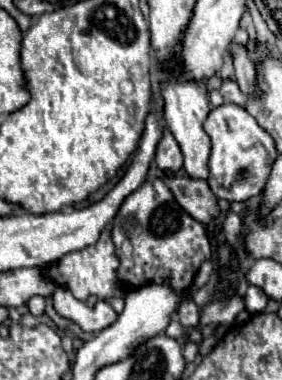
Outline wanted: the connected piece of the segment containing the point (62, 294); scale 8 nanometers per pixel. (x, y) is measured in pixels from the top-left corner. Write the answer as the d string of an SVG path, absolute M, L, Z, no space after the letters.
M57 288L53 292L53 308L59 316L75 322L83 332L99 332L117 320L115 310L107 302L99 300L93 308L89 308L85 302L73 298L73 294L65 288Z

